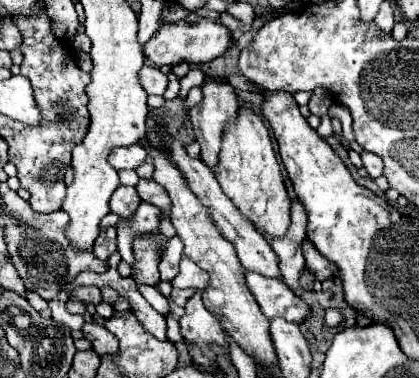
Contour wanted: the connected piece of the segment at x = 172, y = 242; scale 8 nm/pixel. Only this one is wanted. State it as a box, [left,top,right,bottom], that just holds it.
[158,235,184,282]

